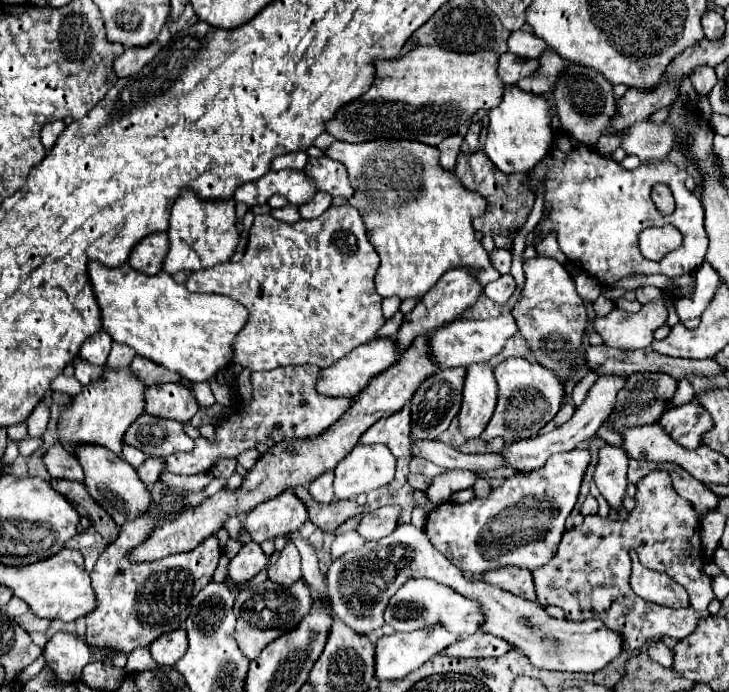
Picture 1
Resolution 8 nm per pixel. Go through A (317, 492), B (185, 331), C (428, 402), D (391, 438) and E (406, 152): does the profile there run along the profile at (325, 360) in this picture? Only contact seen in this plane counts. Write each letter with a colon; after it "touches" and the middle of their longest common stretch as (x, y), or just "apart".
A: apart
B: touches (231, 298)
C: apart
D: apart
E: touches (372, 243)

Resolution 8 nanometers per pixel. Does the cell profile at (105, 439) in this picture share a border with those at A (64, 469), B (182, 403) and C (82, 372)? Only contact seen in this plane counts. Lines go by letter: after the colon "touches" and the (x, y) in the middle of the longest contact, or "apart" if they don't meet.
A: touches (65, 448)
B: touches (143, 399)
C: touches (96, 380)

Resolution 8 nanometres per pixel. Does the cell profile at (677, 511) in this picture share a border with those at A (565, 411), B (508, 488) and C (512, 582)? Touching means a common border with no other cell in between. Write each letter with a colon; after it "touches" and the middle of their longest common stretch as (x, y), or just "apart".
A: apart
B: touches (552, 556)
C: touches (534, 586)

